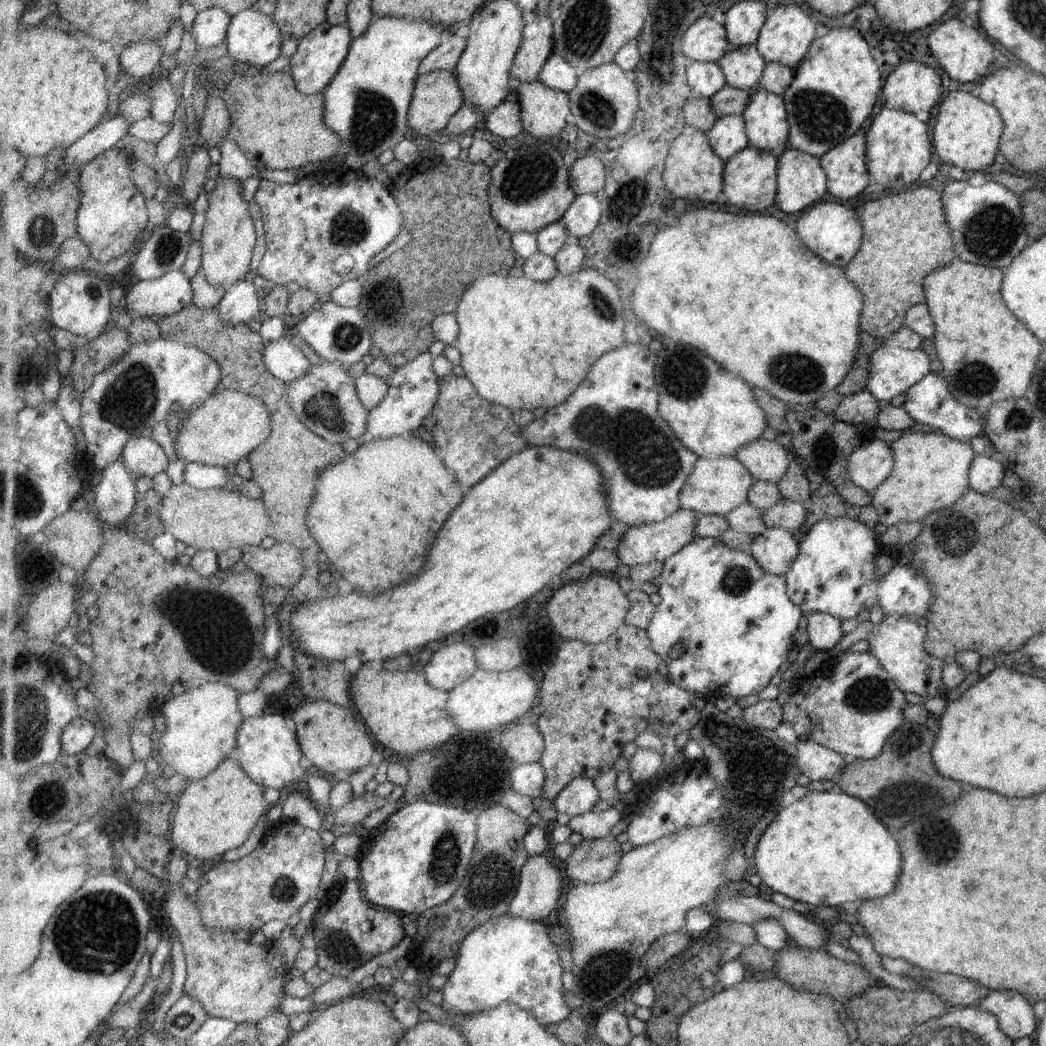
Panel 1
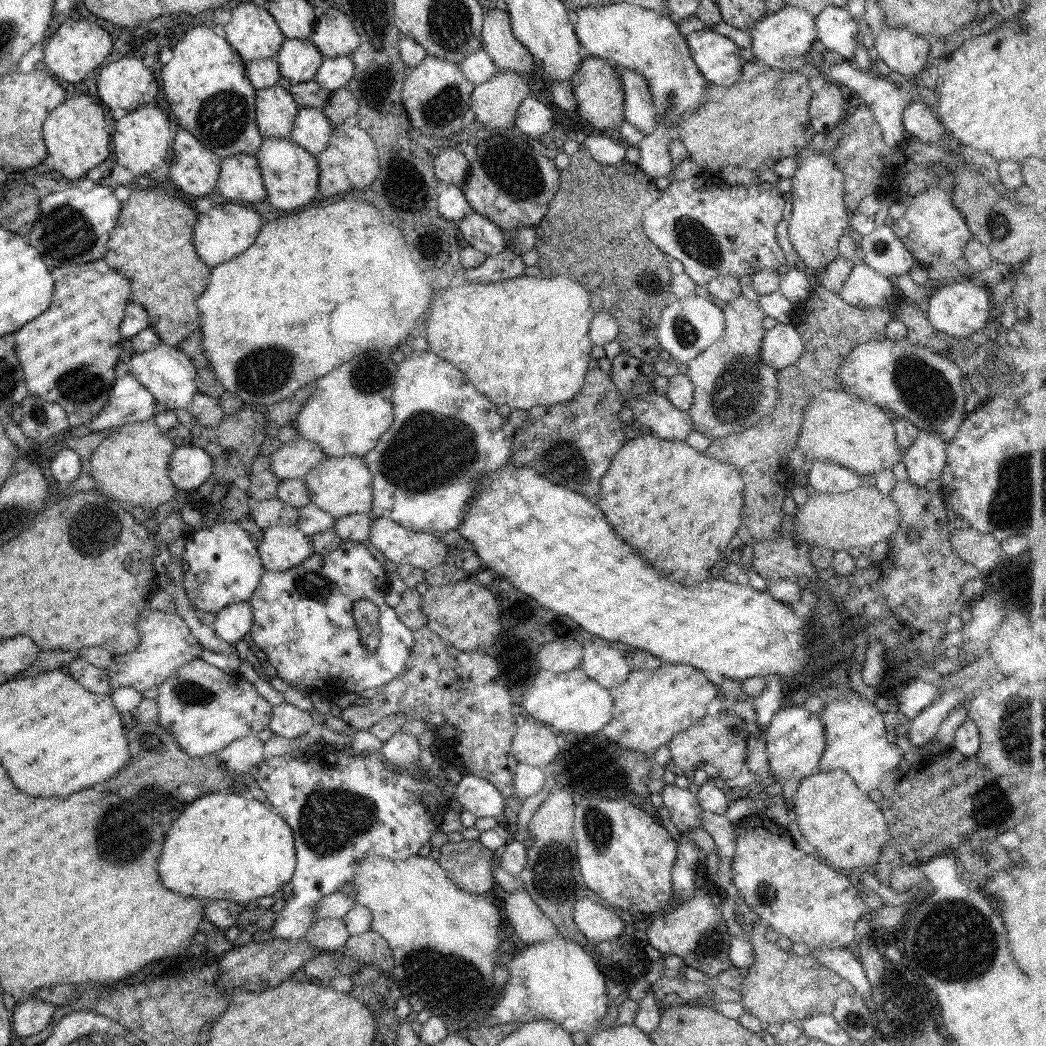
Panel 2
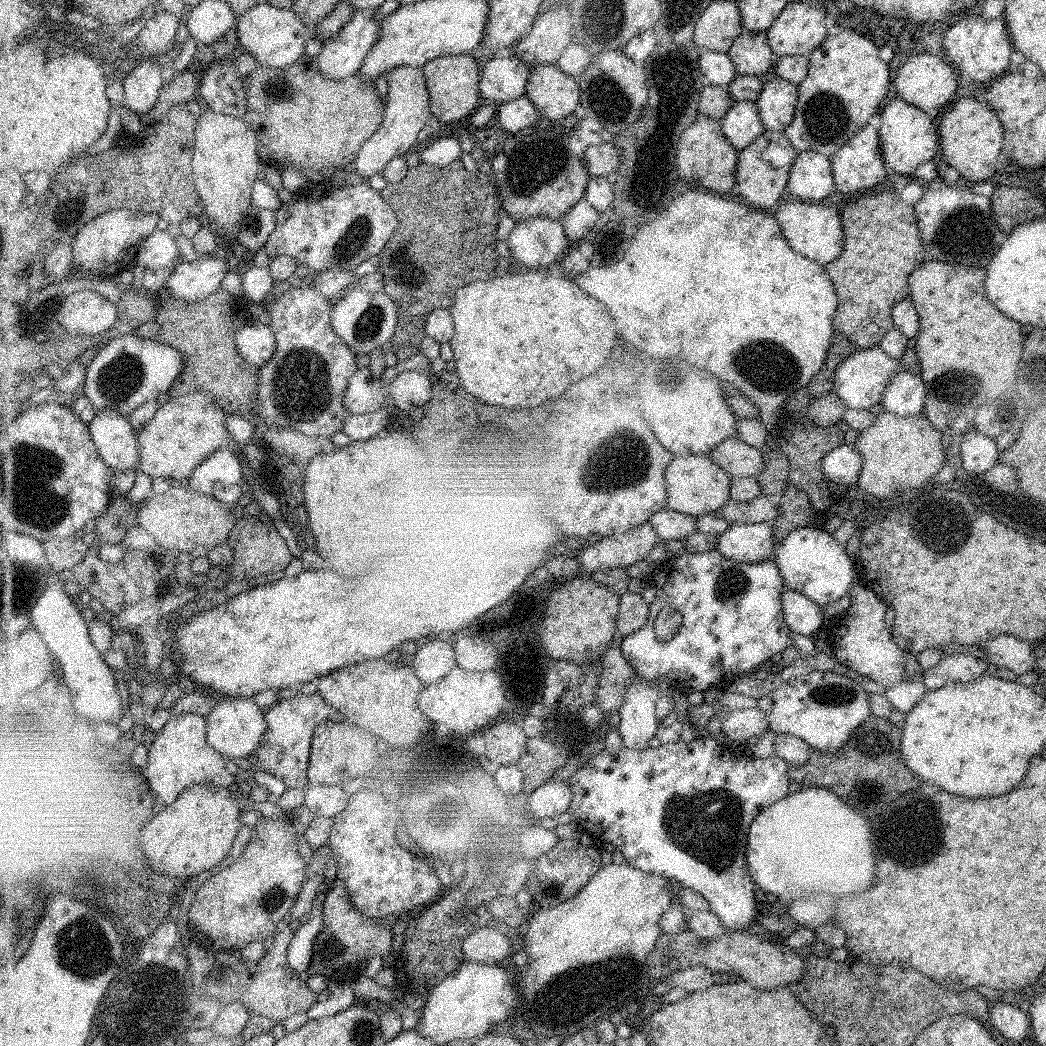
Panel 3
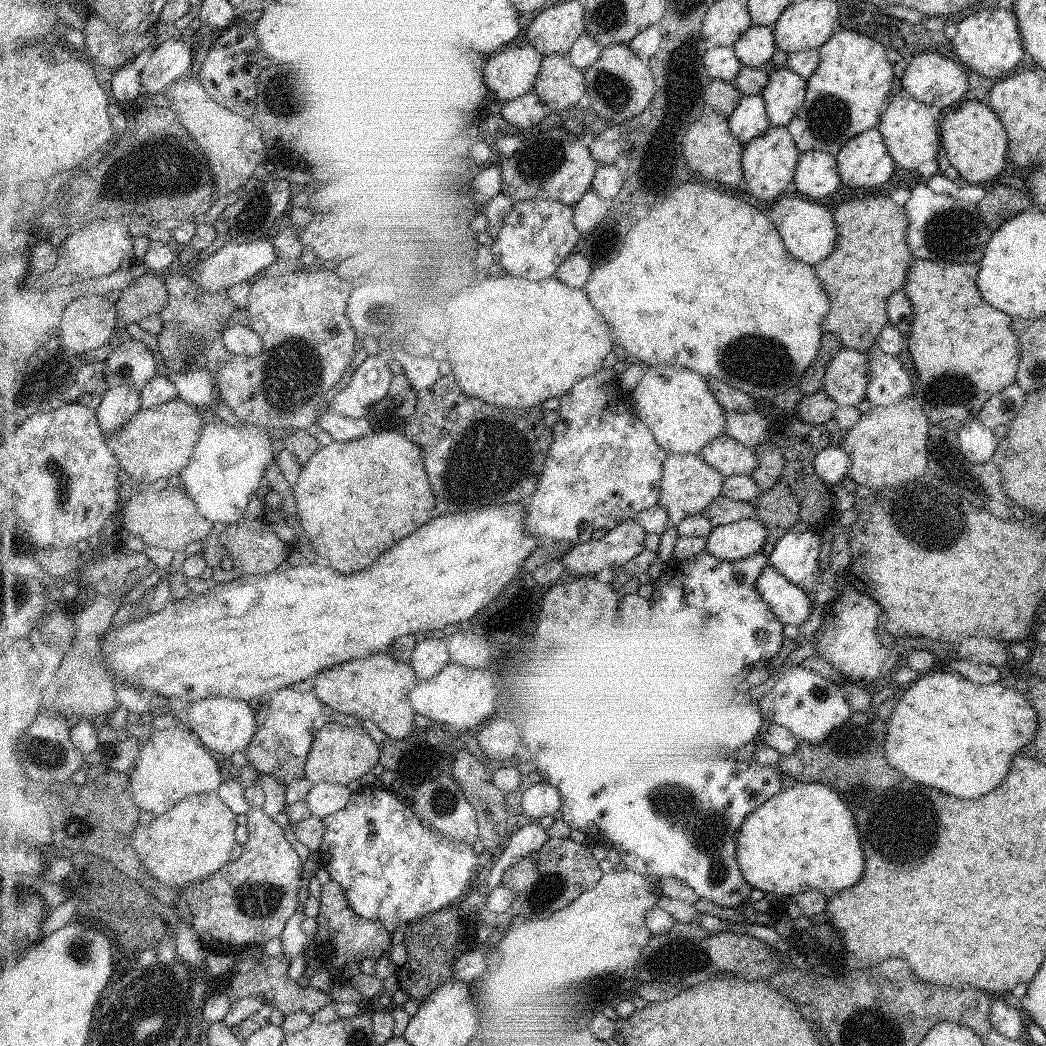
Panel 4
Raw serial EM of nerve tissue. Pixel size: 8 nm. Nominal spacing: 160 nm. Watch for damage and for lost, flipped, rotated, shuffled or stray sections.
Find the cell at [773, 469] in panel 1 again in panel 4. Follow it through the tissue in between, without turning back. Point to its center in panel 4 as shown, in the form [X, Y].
[732, 458]

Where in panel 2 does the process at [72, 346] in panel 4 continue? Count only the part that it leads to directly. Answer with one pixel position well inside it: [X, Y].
[960, 308]

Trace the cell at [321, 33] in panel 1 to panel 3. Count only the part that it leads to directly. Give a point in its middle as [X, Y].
[340, 58]

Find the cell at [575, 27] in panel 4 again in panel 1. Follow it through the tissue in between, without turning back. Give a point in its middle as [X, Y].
[538, 45]

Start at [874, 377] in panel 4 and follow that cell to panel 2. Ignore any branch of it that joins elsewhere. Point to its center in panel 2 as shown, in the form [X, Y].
[128, 403]

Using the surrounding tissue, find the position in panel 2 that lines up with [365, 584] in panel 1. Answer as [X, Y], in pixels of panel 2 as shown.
[680, 584]

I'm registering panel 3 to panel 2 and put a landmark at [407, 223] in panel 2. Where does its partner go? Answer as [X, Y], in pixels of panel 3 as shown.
[638, 223]

